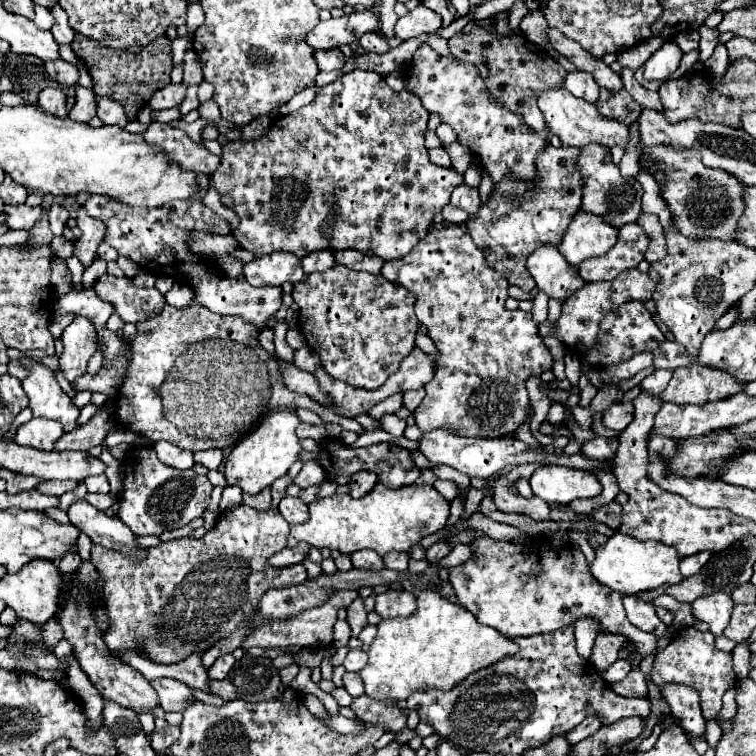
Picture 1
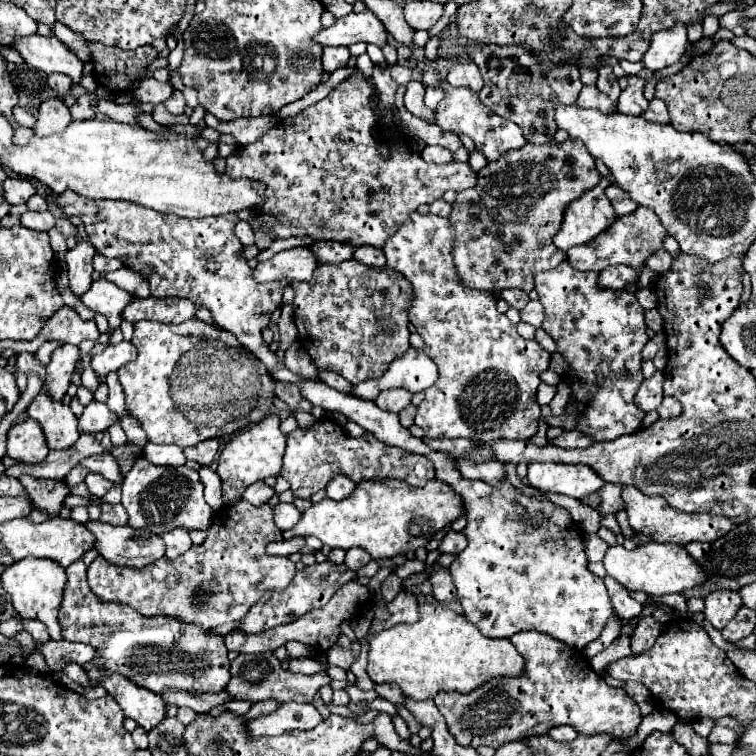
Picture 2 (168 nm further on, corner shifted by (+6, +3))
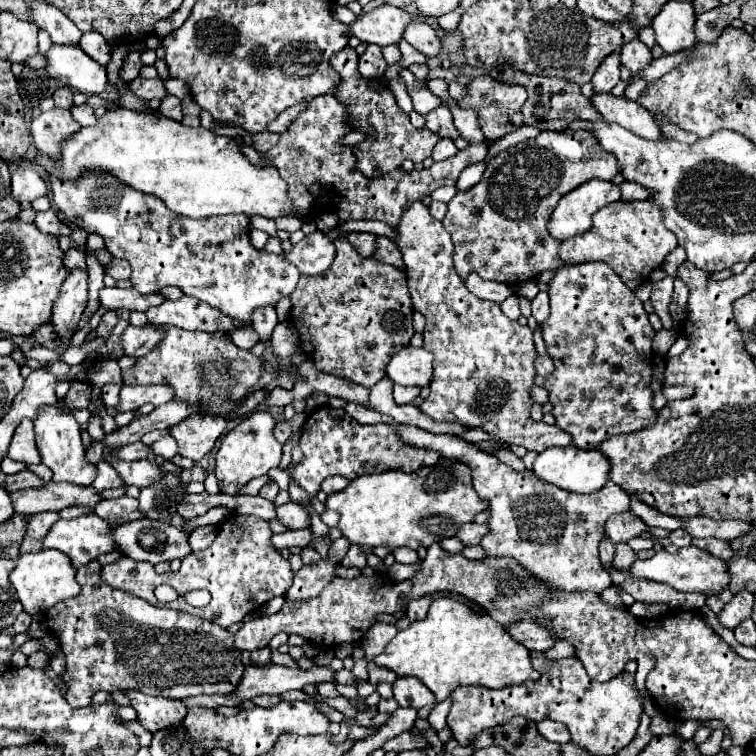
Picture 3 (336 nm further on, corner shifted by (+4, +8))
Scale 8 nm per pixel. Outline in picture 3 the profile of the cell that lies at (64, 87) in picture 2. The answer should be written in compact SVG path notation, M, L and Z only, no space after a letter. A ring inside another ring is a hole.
M58 87L58 89L54 91L52 99L54 99L54 103L56 103L58 107L70 109L70 107L72 107L72 89L68 89L68 87Z

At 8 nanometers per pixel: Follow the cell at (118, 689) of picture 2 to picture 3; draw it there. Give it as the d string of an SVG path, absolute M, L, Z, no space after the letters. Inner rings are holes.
M128 689L124 691L124 695L130 699L130 705L136 709L142 727L148 729L150 733L178 725L186 717L186 707L182 701L166 697L150 697L136 689Z

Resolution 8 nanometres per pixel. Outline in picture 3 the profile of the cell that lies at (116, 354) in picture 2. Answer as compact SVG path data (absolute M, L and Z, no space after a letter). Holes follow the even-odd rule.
M130 325L122 337L120 337L120 347L124 351L124 355L128 357L142 357L144 353L148 353L150 349L154 349L154 345L164 337L162 331L152 329L152 325L148 329L144 327L134 327Z

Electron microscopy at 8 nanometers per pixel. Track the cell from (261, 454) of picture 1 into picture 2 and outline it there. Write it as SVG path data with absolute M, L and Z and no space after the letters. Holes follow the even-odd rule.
M268 414L260 422L250 424L244 428L238 436L230 438L230 442L224 446L218 458L218 476L222 480L222 500L224 504L236 504L242 500L242 492L268 476L278 476L280 466L282 466L282 456L286 448L286 436L280 432L280 416L278 414Z

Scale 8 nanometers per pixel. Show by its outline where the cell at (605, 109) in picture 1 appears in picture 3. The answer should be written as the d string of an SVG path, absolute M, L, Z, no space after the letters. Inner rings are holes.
M620 51L612 53L612 57L606 57L600 69L596 69L592 77L594 93L610 93L618 81L620 81Z

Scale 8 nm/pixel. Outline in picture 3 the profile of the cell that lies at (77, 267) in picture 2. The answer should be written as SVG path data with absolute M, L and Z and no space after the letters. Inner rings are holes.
M76 267L66 277L60 297L56 299L52 309L52 325L56 327L58 339L68 341L72 337L72 331L78 325L80 315L86 309L86 303L88 303L88 271Z

